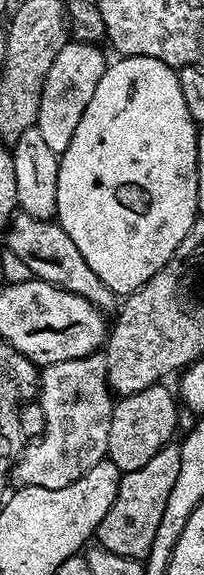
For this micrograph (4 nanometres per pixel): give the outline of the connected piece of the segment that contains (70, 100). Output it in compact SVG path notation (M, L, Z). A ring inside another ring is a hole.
M69 40L68 45L62 47L62 51L58 51L42 87L40 110L35 124L35 128L39 129L42 135L42 143L50 147L50 151L59 155L66 151L66 147L70 147L74 127L78 127L78 119L82 119L86 103L90 103L94 87L98 87L105 68L104 53L95 44Z

